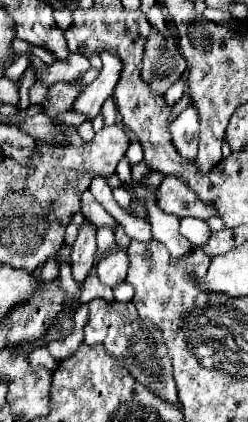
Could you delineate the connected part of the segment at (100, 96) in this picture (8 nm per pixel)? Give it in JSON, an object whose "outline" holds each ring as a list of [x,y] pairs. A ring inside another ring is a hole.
{"outline":[[[101,52],[101,60],[103,68],[99,76],[89,86],[85,86],[85,90],[81,90],[73,102],[73,112],[83,114],[89,120],[93,120],[99,114],[101,104],[113,94],[113,88],[119,80],[119,72],[123,68],[121,60],[109,52]]]}

